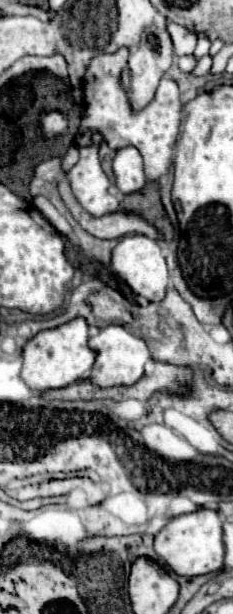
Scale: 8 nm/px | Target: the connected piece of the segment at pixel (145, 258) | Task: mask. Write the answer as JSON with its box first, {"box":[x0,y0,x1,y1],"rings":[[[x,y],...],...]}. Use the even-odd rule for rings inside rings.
{"box":[111,235,169,301],"rings":[[[125,235],[117,247],[113,249],[113,259],[111,259],[111,267],[113,271],[127,281],[127,285],[139,293],[141,297],[145,297],[147,301],[161,301],[165,297],[167,291],[167,283],[169,283],[169,271],[167,271],[167,263],[165,257],[161,255],[161,247],[157,241],[149,239],[147,235]]]}

